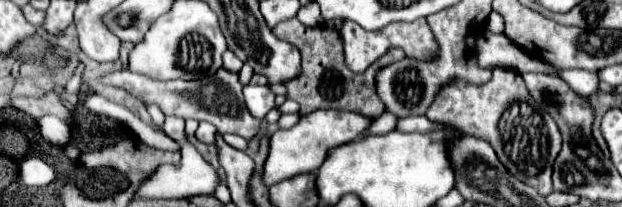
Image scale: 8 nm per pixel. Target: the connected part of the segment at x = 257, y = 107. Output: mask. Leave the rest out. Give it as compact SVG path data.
M247 84L243 88L243 96L245 96L245 106L253 118L263 118L275 106L275 96L271 94L269 86Z

